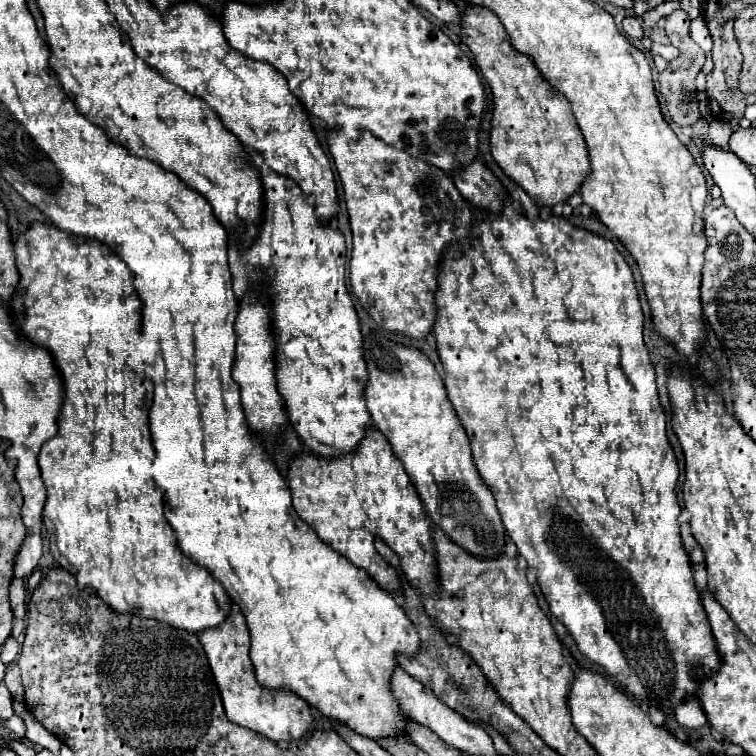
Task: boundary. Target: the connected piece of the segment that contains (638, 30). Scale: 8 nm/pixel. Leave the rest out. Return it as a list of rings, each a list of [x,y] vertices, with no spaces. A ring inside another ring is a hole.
[[[626,16],[626,18],[624,18],[624,32],[626,32],[632,40],[640,40],[640,38],[644,36],[640,18],[636,18],[636,16]]]

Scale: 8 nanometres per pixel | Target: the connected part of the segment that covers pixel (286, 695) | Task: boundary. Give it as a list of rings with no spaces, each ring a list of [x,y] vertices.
[[[232,604],[232,610],[222,624],[198,632],[198,638],[208,656],[208,662],[210,662],[210,668],[212,668],[214,680],[218,684],[218,690],[220,690],[220,696],[224,702],[224,710],[226,710],[226,716],[230,722],[244,726],[248,730],[254,730],[274,742],[300,740],[308,732],[310,722],[312,722],[308,702],[302,700],[298,694],[284,690],[284,688],[278,688],[278,690],[264,688],[256,680],[254,666],[248,656],[250,632],[246,628],[246,618],[236,604]]]

